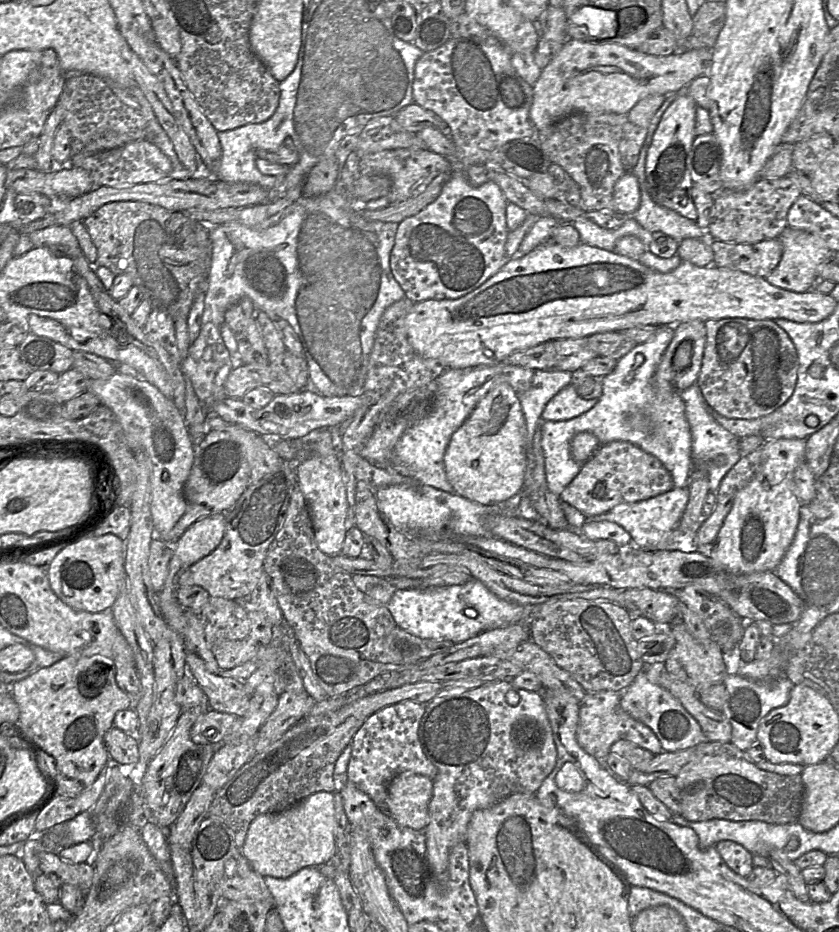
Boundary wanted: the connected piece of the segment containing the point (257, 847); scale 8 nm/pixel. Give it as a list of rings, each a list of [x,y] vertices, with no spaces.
[[[317,792],[284,811],[256,817],[249,826],[240,851],[260,876],[285,879],[303,868],[329,863],[335,841],[334,794]]]

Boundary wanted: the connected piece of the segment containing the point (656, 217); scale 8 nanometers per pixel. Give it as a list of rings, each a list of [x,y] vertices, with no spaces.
[[[647,192],[637,211],[630,215],[649,232],[663,232],[679,243],[688,238],[707,239],[709,228],[699,227],[696,220],[681,216],[677,212],[655,203]]]

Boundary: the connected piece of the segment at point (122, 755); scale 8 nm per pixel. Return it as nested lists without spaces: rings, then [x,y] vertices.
[[[112,726],[104,736],[111,757],[119,765],[135,765],[139,762],[139,741],[132,735]]]

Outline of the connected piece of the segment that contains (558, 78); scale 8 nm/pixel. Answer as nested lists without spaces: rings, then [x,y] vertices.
[[[569,39],[558,55],[542,70],[533,86],[534,101],[529,118],[538,134],[573,112],[627,114],[634,105],[650,95],[670,95],[681,92],[695,78],[704,75],[712,62],[712,49],[699,48],[682,54],[654,56],[636,49],[613,43],[598,44]]]

